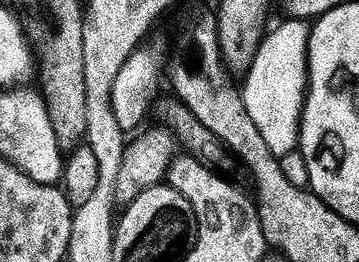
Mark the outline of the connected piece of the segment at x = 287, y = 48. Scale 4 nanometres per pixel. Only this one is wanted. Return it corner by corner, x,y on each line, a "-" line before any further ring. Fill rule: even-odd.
308,20
283,21
261,40
254,62
243,73
242,95
246,114
254,118
254,126
262,133
266,146
278,157
297,147
300,138
300,111
304,108
304,93
308,87

